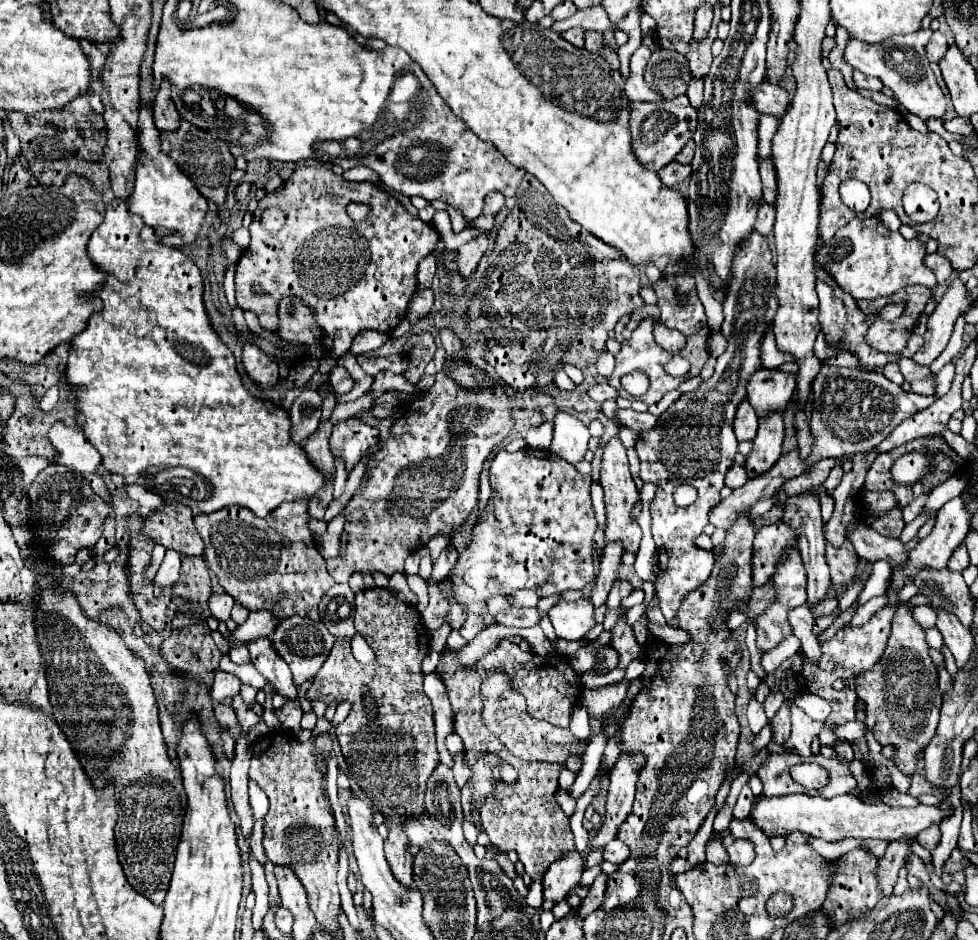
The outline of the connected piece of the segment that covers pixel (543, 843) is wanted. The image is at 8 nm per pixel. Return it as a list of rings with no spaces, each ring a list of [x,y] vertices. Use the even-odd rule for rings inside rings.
[[[514,756],[510,758],[510,766],[516,768],[518,782],[514,786],[508,786],[504,782],[498,782],[498,786],[494,786],[494,794],[482,802],[482,824],[494,846],[504,852],[514,850],[524,864],[526,874],[532,880],[542,880],[548,866],[562,858],[560,852],[574,850],[568,816],[556,802],[558,776],[566,766],[550,762],[522,762]],[[534,848],[546,850],[548,854],[534,854]]]

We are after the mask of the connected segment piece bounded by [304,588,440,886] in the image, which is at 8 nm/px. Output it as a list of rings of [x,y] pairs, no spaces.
[[[366,588],[356,594],[356,610],[354,610],[354,622],[356,630],[366,638],[370,648],[376,652],[376,662],[370,666],[362,666],[358,660],[354,660],[350,650],[350,638],[336,638],[334,648],[328,654],[328,660],[314,676],[312,686],[306,692],[306,700],[322,700],[326,704],[330,702],[342,702],[348,700],[352,704],[352,712],[348,718],[336,726],[336,736],[342,748],[342,754],[348,762],[350,774],[354,782],[360,786],[360,790],[370,798],[370,804],[376,812],[380,812],[386,818],[388,826],[388,838],[384,840],[384,852],[386,860],[394,872],[394,876],[404,884],[412,886],[414,882],[414,856],[410,852],[408,836],[404,834],[404,824],[408,820],[420,820],[426,816],[424,806],[424,792],[426,782],[436,770],[440,756],[436,750],[436,738],[434,738],[434,712],[432,702],[422,690],[424,676],[420,674],[420,664],[424,656],[428,654],[428,630],[422,626],[418,618],[418,610],[412,604],[400,602],[390,588]]]

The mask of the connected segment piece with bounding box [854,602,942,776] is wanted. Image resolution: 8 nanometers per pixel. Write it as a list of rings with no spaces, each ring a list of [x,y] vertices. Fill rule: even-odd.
[[[908,602],[898,604],[892,622],[892,634],[886,650],[872,670],[856,674],[858,698],[866,704],[866,724],[874,738],[886,746],[896,746],[894,764],[906,776],[916,768],[916,754],[926,748],[936,732],[938,710],[942,706],[942,694],[938,690],[938,668],[930,658],[930,646],[926,644],[924,628],[914,620],[912,606]]]

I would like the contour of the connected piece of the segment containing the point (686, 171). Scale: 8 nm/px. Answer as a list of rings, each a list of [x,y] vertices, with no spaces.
[[[670,162],[668,166],[664,166],[662,170],[658,170],[660,180],[666,186],[676,186],[682,180],[686,180],[692,174],[692,166],[690,164],[678,164],[678,162]]]

